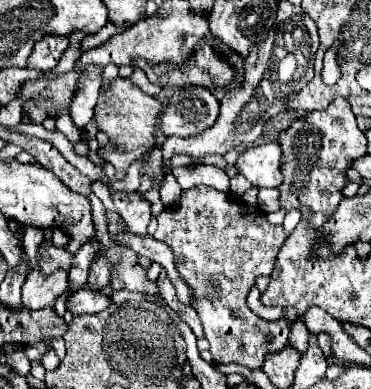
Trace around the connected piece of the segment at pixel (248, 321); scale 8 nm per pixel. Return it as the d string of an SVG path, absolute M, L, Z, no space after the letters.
M202 184L190 190L182 190L180 204L175 210L174 208L164 209L157 216L157 223L154 238L172 248L178 274L192 292L192 308L198 312L198 318L204 328L204 336L210 342L210 352L214 362L224 362L224 364L236 362L250 370L258 370L262 368L268 354L284 350L284 346L288 344L290 324L286 320L264 320L246 306L246 296L254 280L258 276L270 276L274 268L276 256L286 240L284 228L268 224L268 220L264 218L264 212L258 207L249 206L224 192L218 192Z

